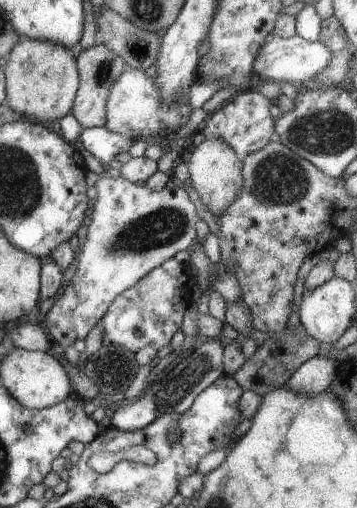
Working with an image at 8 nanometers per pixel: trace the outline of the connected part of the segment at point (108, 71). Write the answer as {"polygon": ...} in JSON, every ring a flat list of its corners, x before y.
{"polygon":[[93,44,82,49,76,58,76,68,79,78,73,105,70,112,81,126,81,129,103,126,105,123,105,102,113,82,123,73,124,59,109,51,104,44]]}

